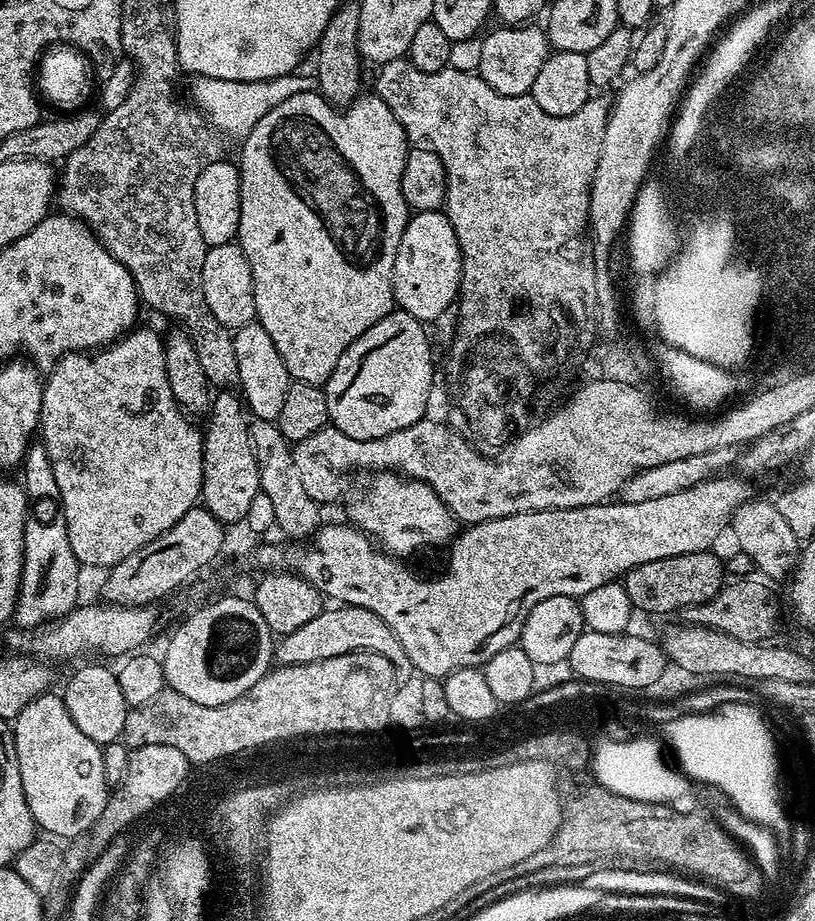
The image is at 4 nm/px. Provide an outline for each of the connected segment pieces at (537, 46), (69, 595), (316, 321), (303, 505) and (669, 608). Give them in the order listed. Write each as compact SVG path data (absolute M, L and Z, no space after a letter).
M496 26L480 45L478 74L498 94L507 96L527 96L538 78L538 70L547 62L550 55L548 33L536 26Z
M34 442L24 455L22 483L28 495L31 512L24 524L24 565L20 575L20 593L16 596L14 624L17 629L43 628L53 620L61 620L81 603L80 572L82 565L70 550L64 510L60 506L58 482L50 466L50 456L43 443Z
M319 91L298 93L274 106L272 110L242 140L240 148L240 217L236 240L246 254L246 262L250 262L250 274L254 278L254 306L256 320L274 338L274 346L278 346L278 354L282 354L282 362L286 366L289 377L301 384L324 385L334 374L334 366L338 366L338 358L348 349L363 332L370 330L374 322L378 322L386 313L393 311L392 271L398 254L398 246L402 242L404 228L408 224L410 209L402 198L402 166L406 166L408 157L408 135L404 133L402 122L375 94L361 94L343 110L337 110Z
M253 419L248 426L250 434L250 442L252 449L256 455L258 466L258 478L260 479L260 490L270 498L270 503L274 510L274 518L276 519L275 527L284 531L289 541L304 542L307 541L322 526L320 520L320 512L322 506L318 502L314 502L314 498L310 498L310 494L306 494L306 489L301 481L298 470L294 466L294 458L292 457L293 445L280 433L280 427L270 420Z
M713 551L695 552L655 559L654 562L639 564L625 573L624 588L633 609L650 614L668 614L686 607L704 604L720 592L726 582L721 560Z

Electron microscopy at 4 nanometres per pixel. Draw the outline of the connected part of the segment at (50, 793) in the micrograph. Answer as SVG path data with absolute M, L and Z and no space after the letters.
M45 694L34 698L16 716L11 725L18 754L18 770L22 774L22 790L36 820L37 829L56 838L82 834L98 818L106 806L110 785L104 769L101 745L94 743L70 718L63 695Z

